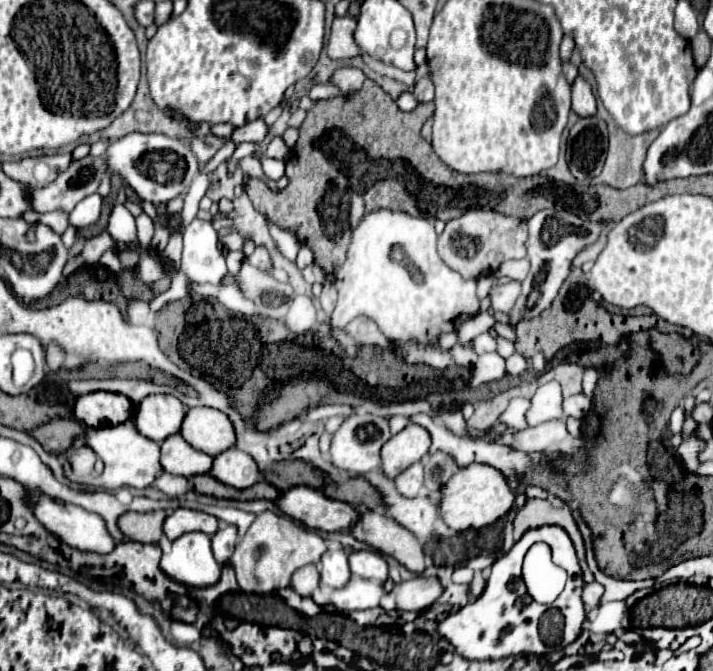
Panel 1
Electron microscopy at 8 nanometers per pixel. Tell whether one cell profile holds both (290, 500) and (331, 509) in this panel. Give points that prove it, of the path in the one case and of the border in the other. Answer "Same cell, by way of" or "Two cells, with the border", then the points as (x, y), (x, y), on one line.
Same cell, by way of (330, 507)

